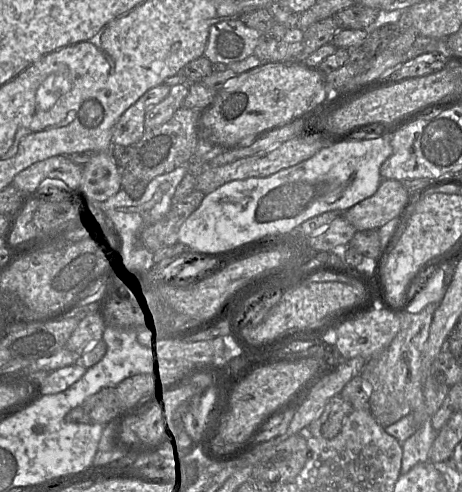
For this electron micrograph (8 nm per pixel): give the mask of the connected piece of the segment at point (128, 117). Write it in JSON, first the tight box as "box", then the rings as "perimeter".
{"box":[112,84,170,146],"perimeter":[[[160,84],[146,91],[118,119],[113,128],[112,145],[129,146],[138,142],[145,132],[145,114],[148,109],[164,100],[170,86]]]}

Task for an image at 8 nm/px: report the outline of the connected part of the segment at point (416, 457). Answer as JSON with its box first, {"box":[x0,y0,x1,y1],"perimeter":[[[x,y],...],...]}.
{"box":[401,419,437,475],"perimeter":[[[429,419],[402,443],[401,475],[409,472],[414,466],[429,461],[429,453],[436,435],[437,431]]]}

